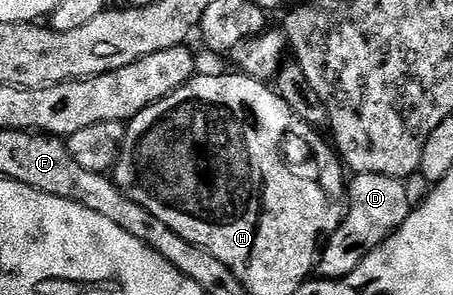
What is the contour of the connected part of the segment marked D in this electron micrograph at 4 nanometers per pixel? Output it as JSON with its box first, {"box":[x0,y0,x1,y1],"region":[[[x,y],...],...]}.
{"box":[316,174,411,278],"region":[[[353,174],[347,186],[347,209],[341,226],[328,235],[320,251],[316,269],[323,278],[343,278],[379,244],[387,241],[404,224],[411,209],[409,190],[400,178],[378,174]]]}

